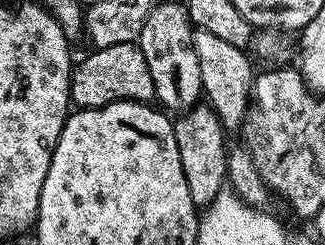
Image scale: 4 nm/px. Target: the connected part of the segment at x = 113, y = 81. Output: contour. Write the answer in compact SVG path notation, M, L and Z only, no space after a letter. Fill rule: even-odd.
M127 41L114 43L110 47L93 48L84 58L75 62L72 71L73 106L80 109L100 109L115 101L156 101L154 79L146 55L142 55L139 44Z

